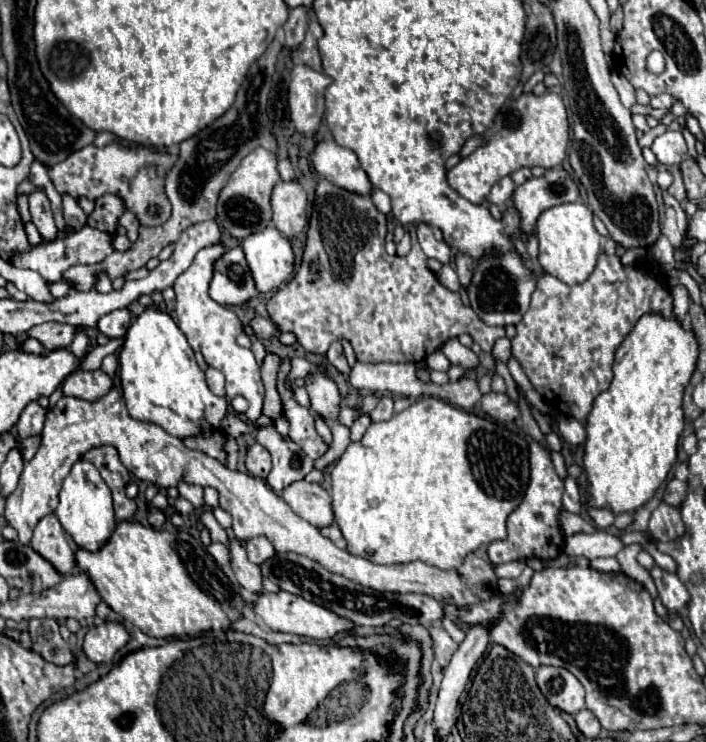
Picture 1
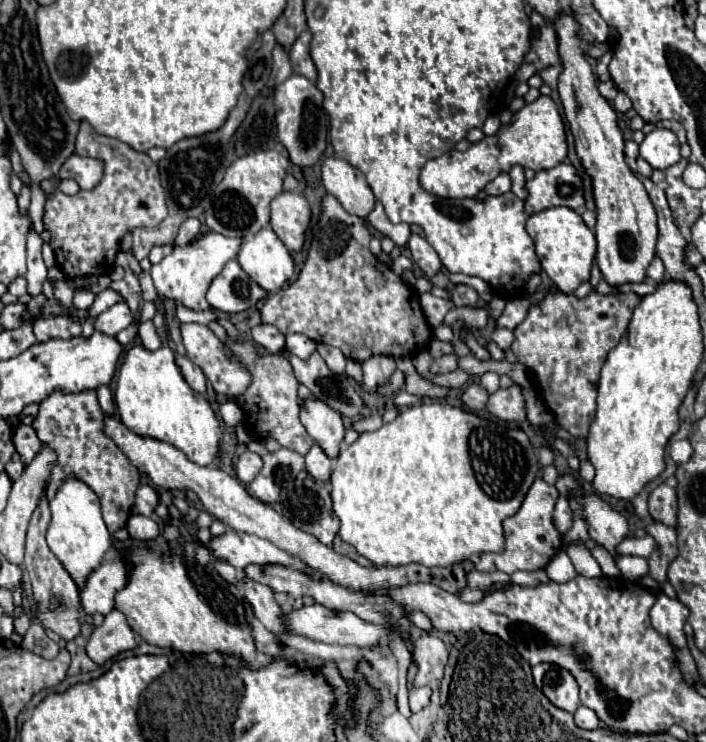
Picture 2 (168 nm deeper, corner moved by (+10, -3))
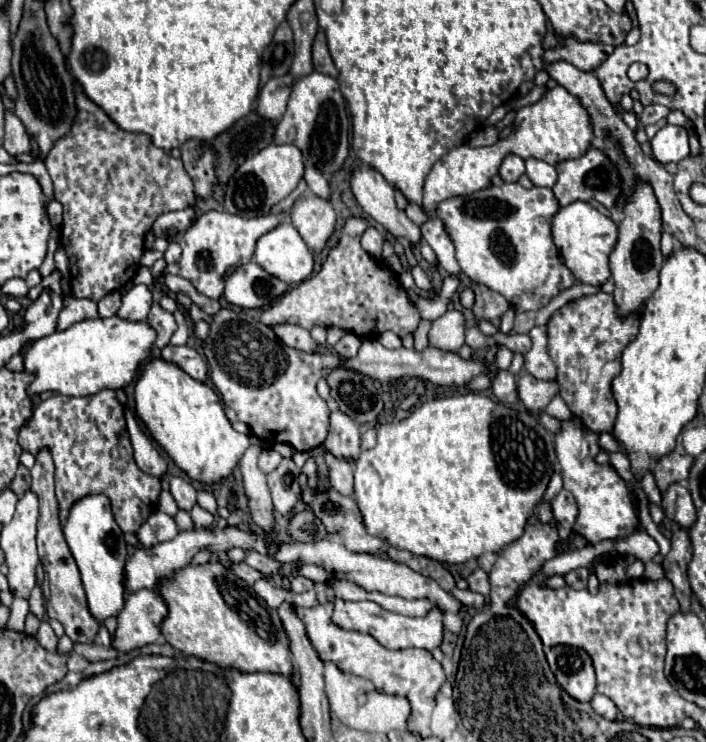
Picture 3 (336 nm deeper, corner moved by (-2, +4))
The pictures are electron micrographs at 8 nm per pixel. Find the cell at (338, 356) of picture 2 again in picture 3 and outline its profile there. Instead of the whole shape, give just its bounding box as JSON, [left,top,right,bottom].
[334,334,360,358]

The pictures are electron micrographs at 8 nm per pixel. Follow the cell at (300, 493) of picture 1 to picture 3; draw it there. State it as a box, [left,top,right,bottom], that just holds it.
[302,482,386,554]

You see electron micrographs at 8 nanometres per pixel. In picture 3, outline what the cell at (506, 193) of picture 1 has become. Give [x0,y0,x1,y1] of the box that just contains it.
[500,154,526,182]

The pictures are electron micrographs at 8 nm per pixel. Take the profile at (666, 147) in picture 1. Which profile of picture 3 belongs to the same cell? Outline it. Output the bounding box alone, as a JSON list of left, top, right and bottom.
[652,126,690,164]

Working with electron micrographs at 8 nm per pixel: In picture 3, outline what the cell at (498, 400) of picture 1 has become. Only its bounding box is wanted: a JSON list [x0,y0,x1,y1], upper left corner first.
[518,372,558,414]

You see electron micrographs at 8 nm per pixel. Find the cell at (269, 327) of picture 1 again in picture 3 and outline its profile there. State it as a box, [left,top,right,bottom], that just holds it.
[272,324,318,352]

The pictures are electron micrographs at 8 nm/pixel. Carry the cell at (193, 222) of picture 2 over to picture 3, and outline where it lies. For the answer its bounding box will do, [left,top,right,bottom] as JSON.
[144,208,196,249]

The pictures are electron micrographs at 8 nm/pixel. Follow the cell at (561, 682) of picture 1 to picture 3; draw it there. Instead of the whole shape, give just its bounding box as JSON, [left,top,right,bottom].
[548,646,596,702]

